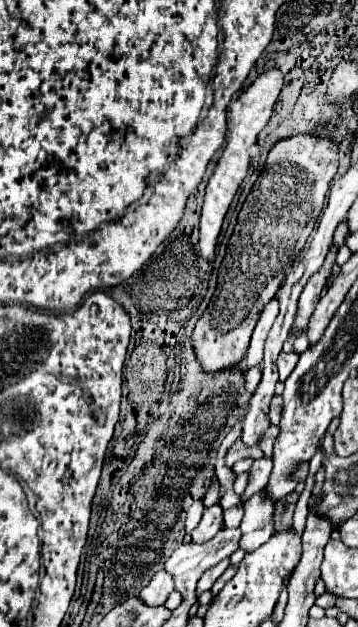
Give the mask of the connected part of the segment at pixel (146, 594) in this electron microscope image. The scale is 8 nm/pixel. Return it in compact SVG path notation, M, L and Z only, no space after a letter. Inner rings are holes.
M166 570L156 572L156 576L150 580L150 584L140 592L140 600L146 606L162 606L170 592L174 590L174 580Z

